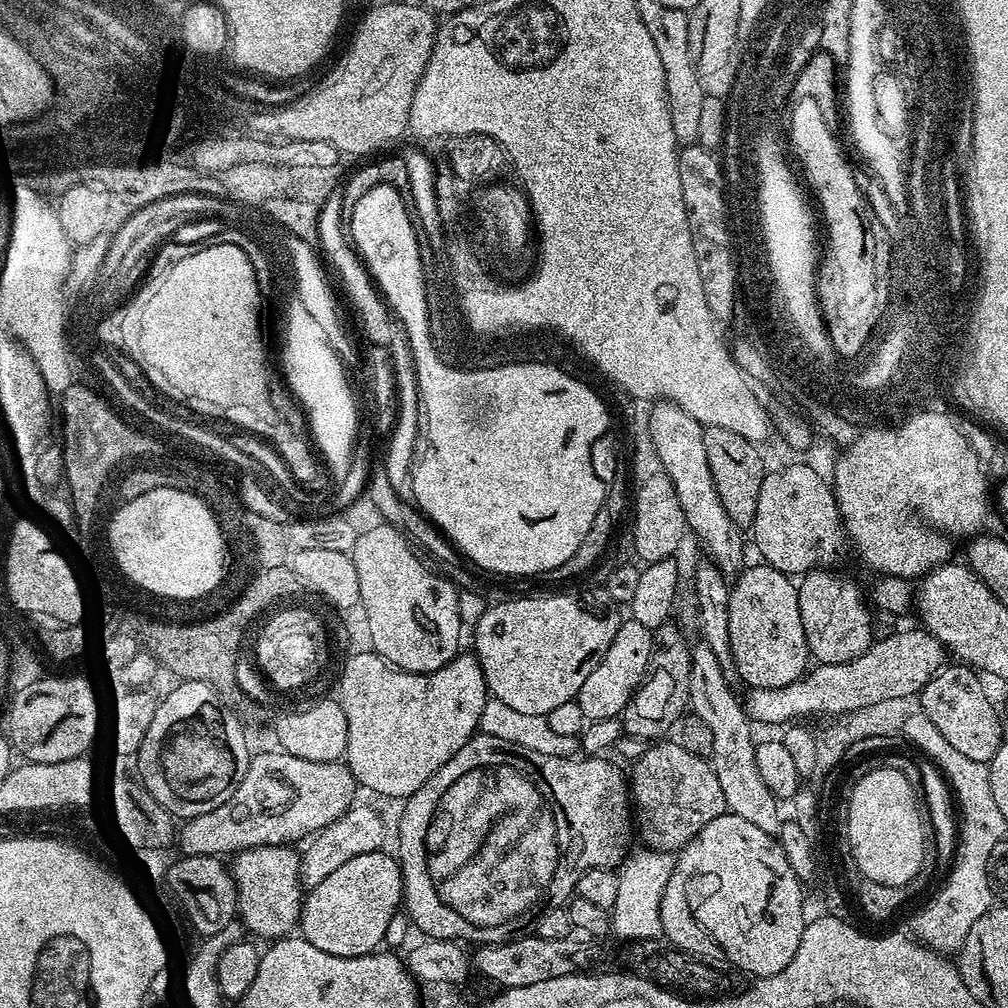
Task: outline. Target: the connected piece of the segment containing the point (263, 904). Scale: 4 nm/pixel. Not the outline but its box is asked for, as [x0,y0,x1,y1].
[235,844,306,938]

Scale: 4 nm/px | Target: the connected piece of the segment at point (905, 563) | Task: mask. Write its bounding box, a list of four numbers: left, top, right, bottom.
[831,411,990,580]

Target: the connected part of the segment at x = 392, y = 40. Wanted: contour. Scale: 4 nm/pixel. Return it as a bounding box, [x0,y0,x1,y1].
[257,4,438,156]

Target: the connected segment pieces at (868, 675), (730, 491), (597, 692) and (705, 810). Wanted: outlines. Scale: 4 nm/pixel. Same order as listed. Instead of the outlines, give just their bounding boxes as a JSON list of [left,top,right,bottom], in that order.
[[742,627,946,726],[704,426,766,530],[575,618,653,721],[630,742,729,853]]

